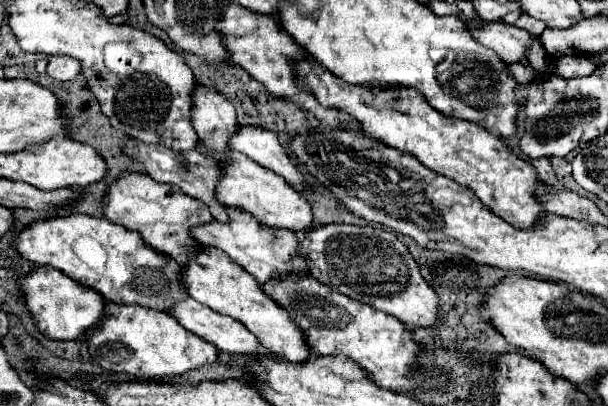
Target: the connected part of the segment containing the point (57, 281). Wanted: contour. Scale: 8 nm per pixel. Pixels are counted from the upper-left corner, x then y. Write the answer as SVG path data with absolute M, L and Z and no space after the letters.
M37 267L31 275L21 279L21 289L39 329L57 341L73 341L93 329L105 311L105 299L95 289L79 285L65 273L53 267Z

